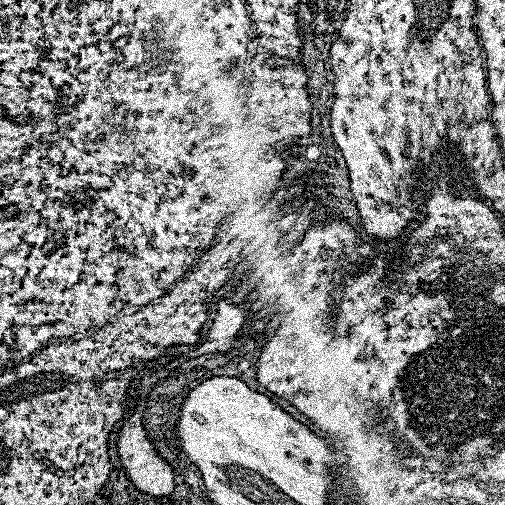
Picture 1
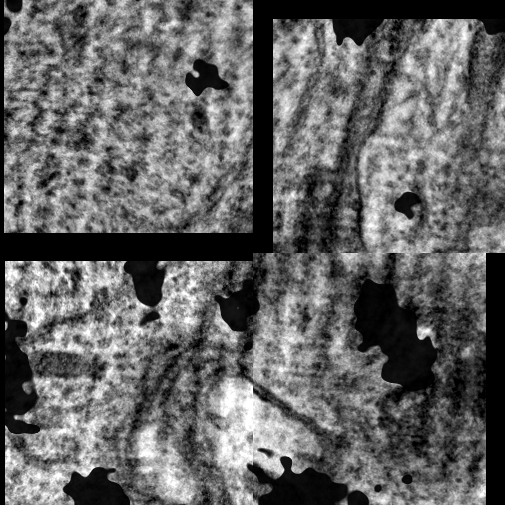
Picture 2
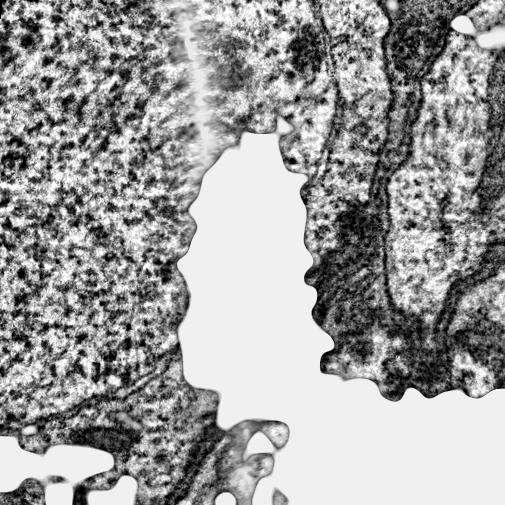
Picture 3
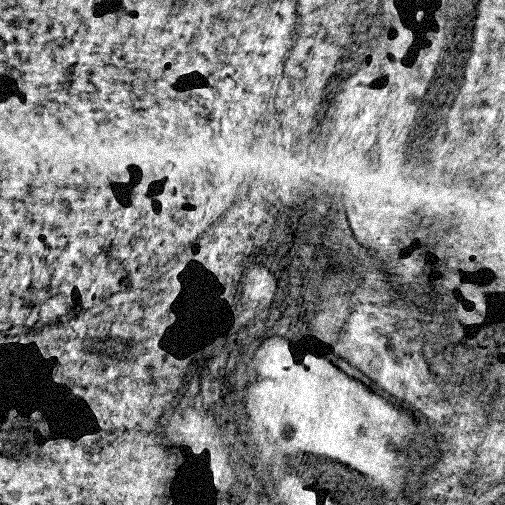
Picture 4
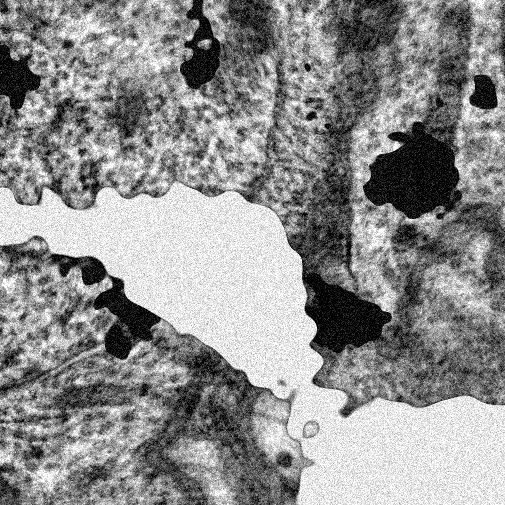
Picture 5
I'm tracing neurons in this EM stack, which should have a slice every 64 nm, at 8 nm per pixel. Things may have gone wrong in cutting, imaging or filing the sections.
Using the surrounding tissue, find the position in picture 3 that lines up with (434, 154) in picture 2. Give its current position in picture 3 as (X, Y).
(460, 181)

